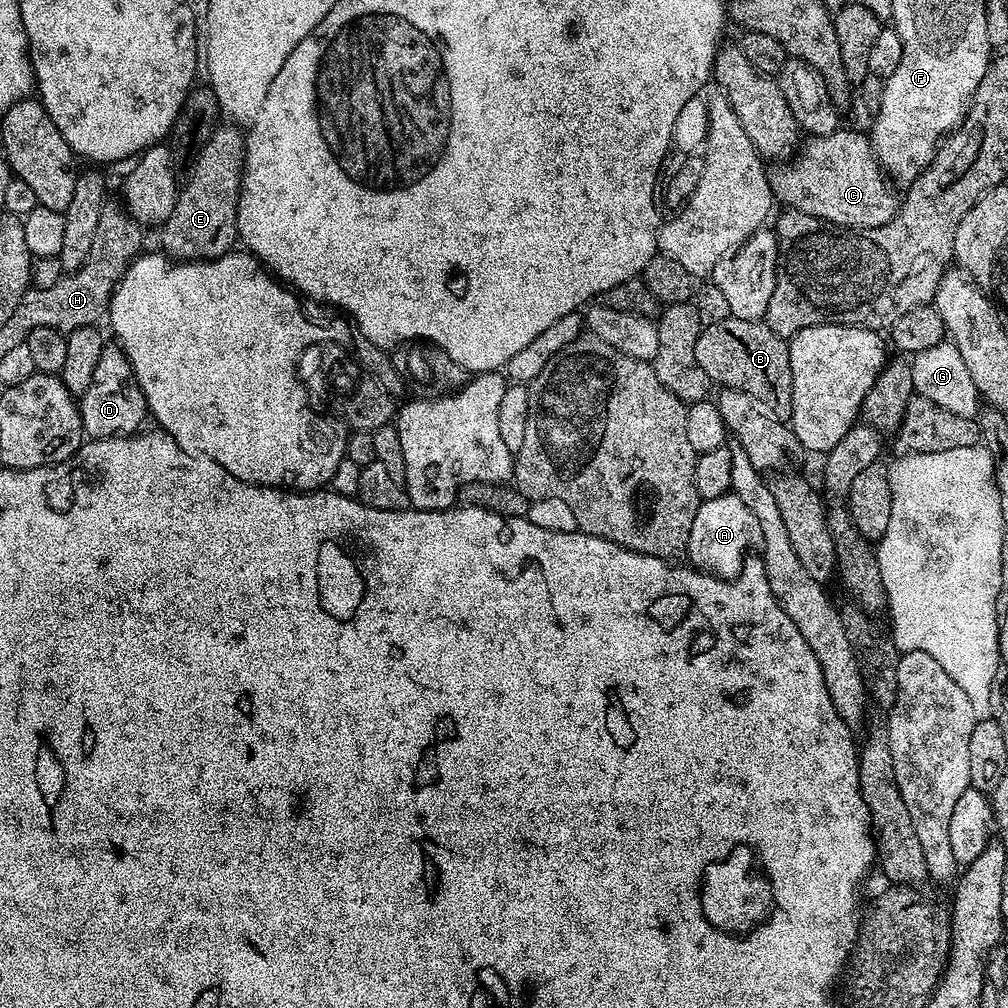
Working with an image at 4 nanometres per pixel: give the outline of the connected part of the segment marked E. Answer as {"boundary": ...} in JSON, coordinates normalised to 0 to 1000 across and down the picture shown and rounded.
{"boundary":[[[215,125],[210,136],[194,152],[194,168],[188,173],[184,183],[182,180],[175,191],[173,208],[158,227],[158,245],[170,257],[176,260],[215,258],[217,254],[225,254],[231,249],[236,238],[234,201],[238,195],[238,177],[242,169],[242,136],[243,132],[237,126]]]}

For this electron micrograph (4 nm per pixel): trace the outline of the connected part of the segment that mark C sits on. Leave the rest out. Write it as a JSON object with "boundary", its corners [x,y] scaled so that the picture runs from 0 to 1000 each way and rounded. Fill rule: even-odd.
{"boundary":[[[831,129],[818,135],[802,135],[785,158],[767,162],[761,168],[764,188],[773,201],[774,198],[778,201],[779,207],[787,206],[796,212],[804,212],[831,226],[874,226],[888,216],[891,194],[885,191],[886,184],[879,178],[869,159],[864,138],[858,132],[856,135],[853,131],[837,130]]]}

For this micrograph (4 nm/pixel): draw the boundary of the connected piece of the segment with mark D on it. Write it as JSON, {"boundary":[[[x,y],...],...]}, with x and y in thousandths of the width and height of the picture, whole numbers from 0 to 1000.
{"boundary":[[[104,340],[101,355],[97,355],[97,363],[93,367],[93,376],[89,379],[89,387],[78,394],[79,414],[84,434],[93,437],[104,437],[110,433],[129,433],[140,428],[139,421],[148,416],[147,400],[141,387],[135,381],[135,373],[123,348],[114,340]]]}

